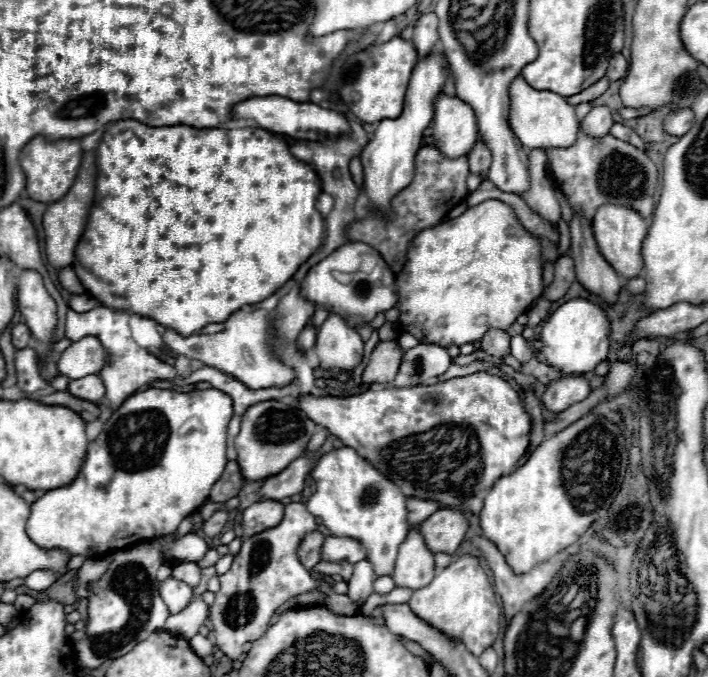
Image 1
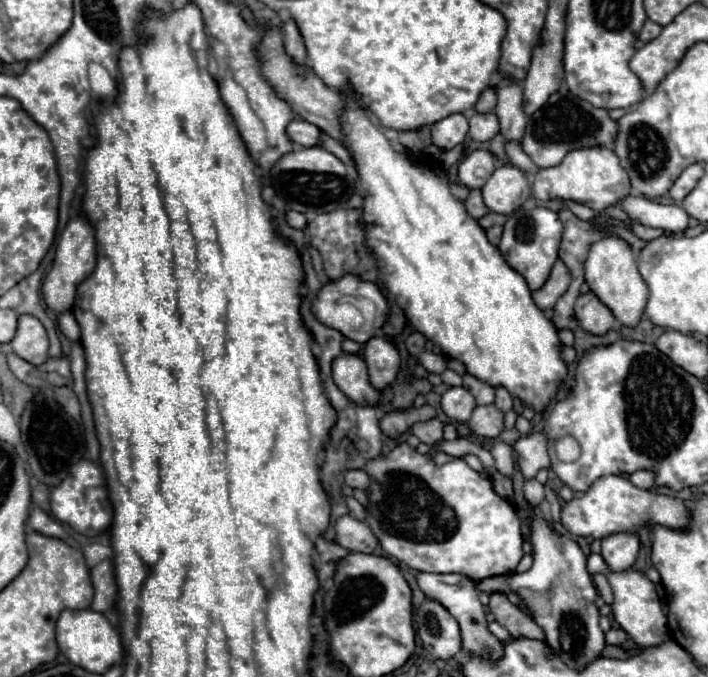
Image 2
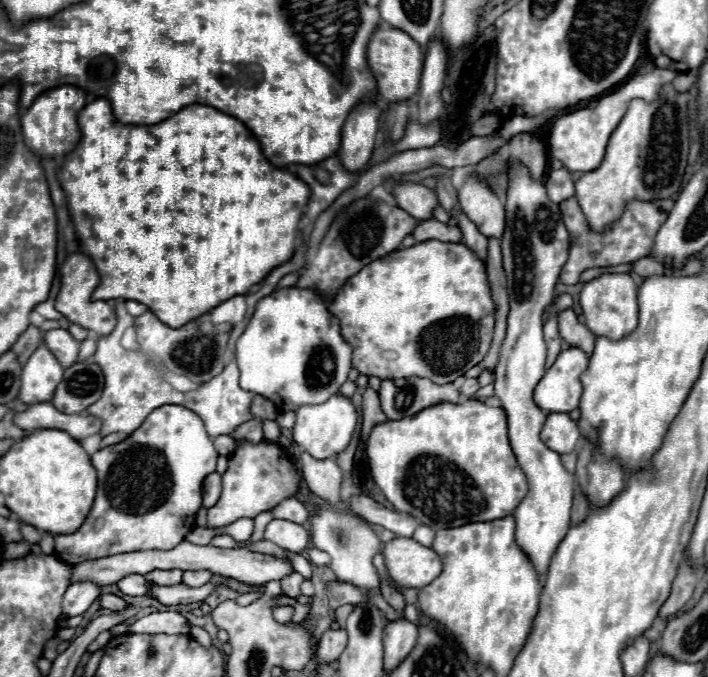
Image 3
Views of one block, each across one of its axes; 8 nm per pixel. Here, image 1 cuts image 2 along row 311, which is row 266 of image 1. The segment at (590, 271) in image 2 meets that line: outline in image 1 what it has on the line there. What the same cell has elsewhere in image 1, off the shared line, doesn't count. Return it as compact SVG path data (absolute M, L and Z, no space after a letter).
M602 206L598 208L594 220L594 238L598 242L598 250L602 250L602 258L606 258L606 262L610 262L610 266L614 266L614 270L618 270L618 274L626 276L626 278L636 278L640 274L640 270L644 268L642 256L640 256L640 248L642 248L642 240L648 232L648 226L644 222L644 218L634 212L632 208L626 206Z

